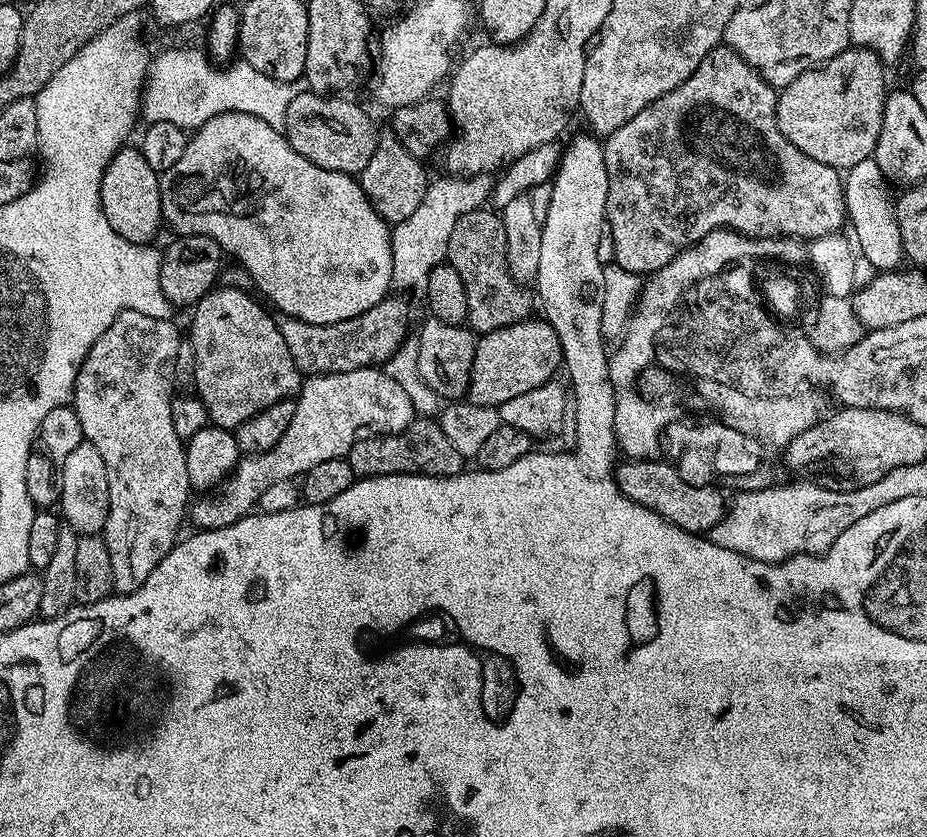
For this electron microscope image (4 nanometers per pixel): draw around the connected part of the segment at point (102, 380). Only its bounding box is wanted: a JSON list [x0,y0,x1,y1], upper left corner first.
[70,310,193,594]

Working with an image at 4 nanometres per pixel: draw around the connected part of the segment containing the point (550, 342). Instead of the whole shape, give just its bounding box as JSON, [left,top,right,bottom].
[467,318,563,409]

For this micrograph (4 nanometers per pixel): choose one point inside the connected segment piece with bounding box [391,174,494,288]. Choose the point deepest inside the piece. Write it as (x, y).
(419, 243)

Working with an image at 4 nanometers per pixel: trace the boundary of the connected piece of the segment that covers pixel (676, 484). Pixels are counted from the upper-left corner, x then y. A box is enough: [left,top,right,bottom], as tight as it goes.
[614,459,726,534]

